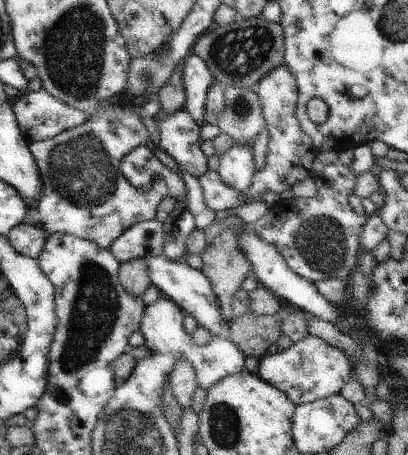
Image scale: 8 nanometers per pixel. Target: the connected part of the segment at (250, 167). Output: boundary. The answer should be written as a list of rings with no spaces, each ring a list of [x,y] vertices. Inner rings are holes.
[[[234,143],[225,155],[220,156],[220,165],[217,173],[223,178],[224,183],[234,187],[242,195],[243,190],[248,190],[252,177],[256,172],[254,160],[254,146]]]

